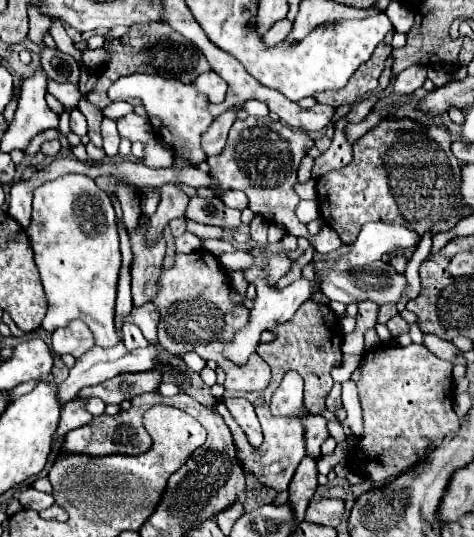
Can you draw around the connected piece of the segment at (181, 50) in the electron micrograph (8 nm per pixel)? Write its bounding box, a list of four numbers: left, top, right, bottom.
[86,21,210,109]

